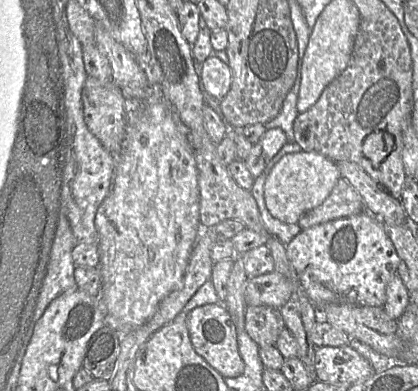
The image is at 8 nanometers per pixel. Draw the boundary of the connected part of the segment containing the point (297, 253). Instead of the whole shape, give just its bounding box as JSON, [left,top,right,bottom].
[285,211,399,308]

